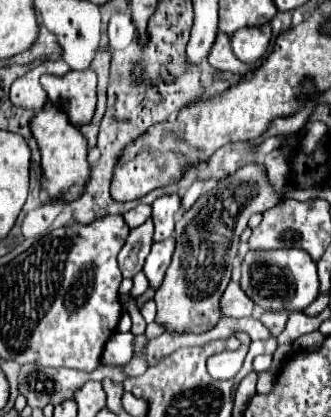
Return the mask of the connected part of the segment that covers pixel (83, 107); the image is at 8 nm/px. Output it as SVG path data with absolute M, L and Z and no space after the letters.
M91 69L69 71L63 77L43 75L41 85L47 91L51 103L65 107L71 125L83 127L91 121L97 103L97 77Z

